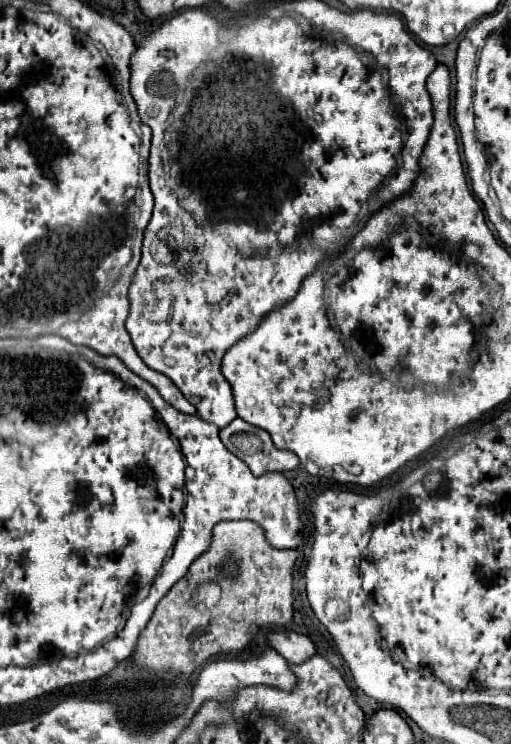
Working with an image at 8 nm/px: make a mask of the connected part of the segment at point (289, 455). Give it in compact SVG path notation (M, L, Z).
M241 418L221 428L221 442L243 460L255 476L265 472L287 472L299 466L299 458L293 452L275 448L271 436L263 428L255 428Z

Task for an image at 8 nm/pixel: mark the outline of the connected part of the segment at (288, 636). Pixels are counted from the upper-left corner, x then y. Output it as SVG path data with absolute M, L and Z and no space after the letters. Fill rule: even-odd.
M291 630L267 632L267 642L289 664L301 664L315 654L315 644L311 642L311 638L297 634L297 632L291 632Z

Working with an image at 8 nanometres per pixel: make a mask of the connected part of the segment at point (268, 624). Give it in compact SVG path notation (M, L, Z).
M233 520L233 522L219 522L215 528L213 528L213 542L209 546L207 552L203 552L187 570L187 574L167 592L167 596L157 604L155 612L153 612L153 618L149 620L147 628L143 630L143 634L139 636L139 642L137 642L137 648L133 652L133 660L137 666L141 668L147 668L149 672L153 672L155 676L163 676L163 674L183 674L190 676L199 669L199 666L205 664L205 660L211 660L219 654L237 654L241 652L245 646L251 644L253 640L253 634L259 632L259 630L267 630L267 628L275 628L275 626L285 626L291 622L293 618L293 564L297 560L297 552L295 550L277 550L273 548L267 540L265 540L265 534L263 530L251 522L251 520Z

